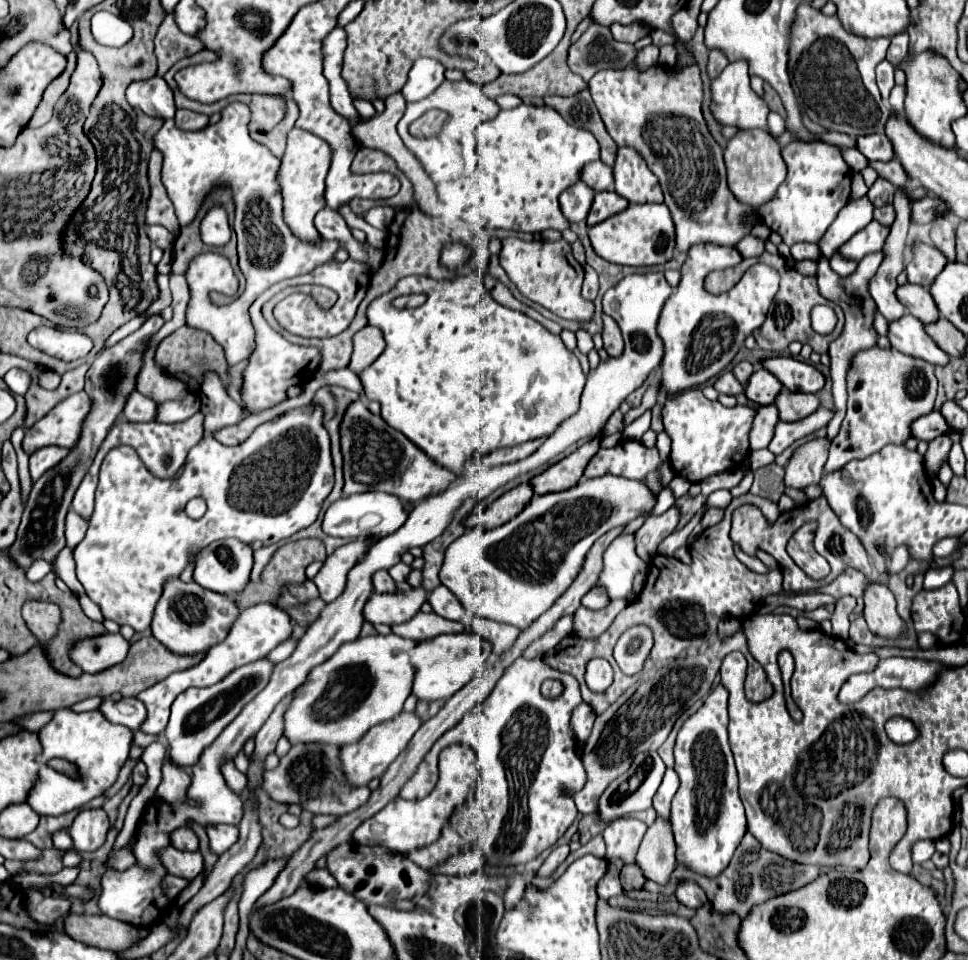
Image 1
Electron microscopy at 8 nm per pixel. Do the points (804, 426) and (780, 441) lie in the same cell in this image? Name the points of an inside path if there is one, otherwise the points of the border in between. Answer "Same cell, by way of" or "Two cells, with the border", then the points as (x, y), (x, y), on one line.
Same cell, by way of (783, 431)

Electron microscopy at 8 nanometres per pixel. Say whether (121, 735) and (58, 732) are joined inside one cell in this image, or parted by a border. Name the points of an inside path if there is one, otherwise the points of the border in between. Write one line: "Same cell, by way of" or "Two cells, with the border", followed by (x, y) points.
Same cell, by way of (91, 746)

